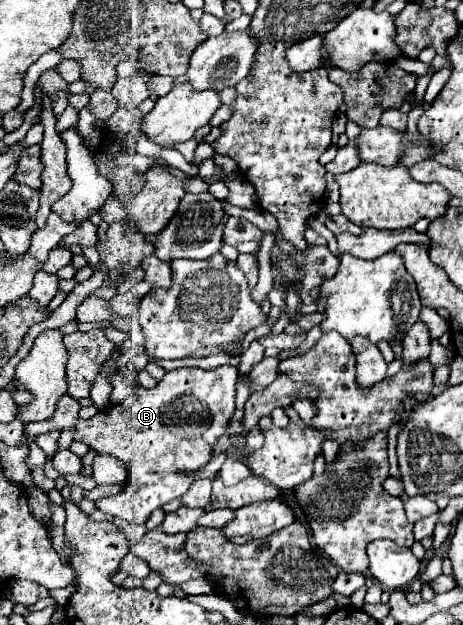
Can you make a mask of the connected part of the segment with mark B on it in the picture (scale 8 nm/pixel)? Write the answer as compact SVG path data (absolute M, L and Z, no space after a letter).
M220 366L216 370L178 368L168 372L154 388L142 388L136 384L124 402L100 410L90 420L82 420L78 416L78 400L64 394L58 400L52 418L30 422L24 426L24 432L36 438L52 430L62 432L74 428L74 440L88 444L98 454L122 460L128 474L124 492L102 498L96 506L110 516L128 520L130 524L144 524L156 508L180 498L194 482L194 474L212 459L214 446L218 438L224 436L226 424L234 414L236 376L238 370L234 366Z

